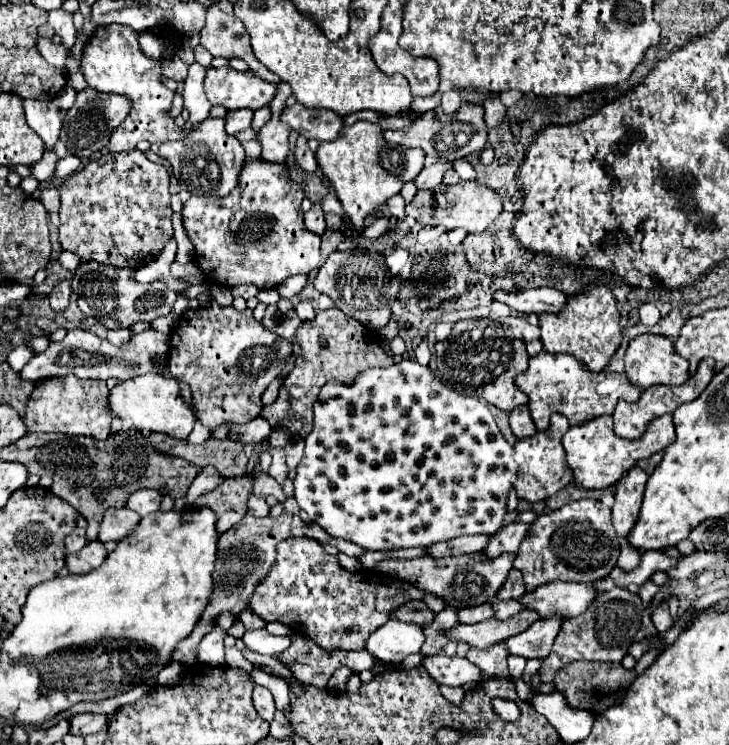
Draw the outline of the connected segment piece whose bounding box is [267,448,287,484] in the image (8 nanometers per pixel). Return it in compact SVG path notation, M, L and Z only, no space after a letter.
M273 450L275 452L275 456L273 456L273 462L271 462L271 466L269 466L269 476L273 476L279 484L283 484L283 480L285 480L285 476L287 476L287 466L285 466L285 456L283 456L283 452L281 450Z

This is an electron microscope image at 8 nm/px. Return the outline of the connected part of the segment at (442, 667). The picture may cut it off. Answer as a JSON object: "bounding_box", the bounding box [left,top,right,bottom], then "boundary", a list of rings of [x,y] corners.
{"bounding_box":[421,656,481,686],"boundary":[[[425,656],[421,660],[421,666],[431,674],[431,678],[435,678],[437,684],[445,686],[463,686],[467,682],[479,682],[481,676],[481,670],[477,666],[473,666],[467,658],[459,656]]]}

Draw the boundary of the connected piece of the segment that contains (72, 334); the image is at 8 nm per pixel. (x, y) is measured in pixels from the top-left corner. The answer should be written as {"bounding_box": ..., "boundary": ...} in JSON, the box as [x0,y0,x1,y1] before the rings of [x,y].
{"bounding_box":[21,328,169,382],"boundary":[[[73,328],[67,332],[67,336],[61,342],[51,342],[45,352],[35,354],[21,370],[21,376],[31,382],[39,382],[43,378],[53,378],[53,376],[67,376],[73,374],[77,378],[119,378],[119,380],[129,380],[137,374],[151,372],[151,358],[157,354],[163,354],[169,350],[169,334],[157,332],[157,330],[147,330],[141,334],[135,334],[129,344],[125,346],[113,346],[107,340],[101,340],[97,334],[83,330],[83,328]]]}

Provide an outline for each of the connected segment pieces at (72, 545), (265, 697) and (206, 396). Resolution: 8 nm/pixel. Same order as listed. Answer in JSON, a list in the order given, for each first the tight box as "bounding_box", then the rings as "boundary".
[{"bounding_box":[65,528,87,554],"boundary":[[[75,528],[65,538],[65,550],[67,550],[67,554],[77,554],[85,544],[87,544],[87,540],[85,540],[85,530],[83,528]]]},{"bounding_box":[253,686,275,722],"boundary":[[[255,686],[253,704],[255,704],[255,710],[259,712],[259,716],[263,720],[271,722],[275,718],[275,700],[273,700],[271,690],[267,690],[265,686]]]},{"bounding_box":[169,300,291,428],"boundary":[[[215,300],[207,308],[187,310],[179,316],[171,332],[169,372],[175,380],[187,382],[197,410],[197,420],[207,428],[245,424],[263,410],[261,394],[281,374],[291,356],[291,342],[271,334],[245,308],[237,312],[233,306],[219,306]]]}]

